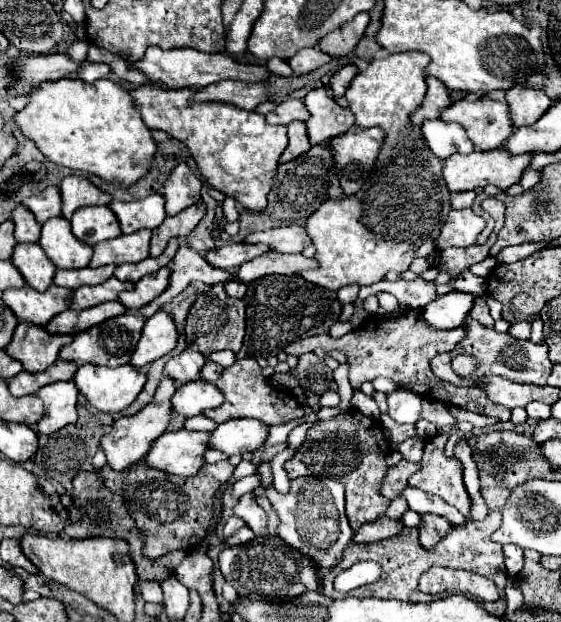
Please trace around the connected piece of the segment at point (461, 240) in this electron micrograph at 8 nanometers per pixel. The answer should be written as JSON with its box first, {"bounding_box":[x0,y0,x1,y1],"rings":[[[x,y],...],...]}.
{"bounding_box":[435,209,485,249],"rings":[[[451,209],[449,225],[445,225],[441,235],[435,239],[435,247],[445,249],[473,245],[483,227],[485,219],[475,215],[471,209]]]}

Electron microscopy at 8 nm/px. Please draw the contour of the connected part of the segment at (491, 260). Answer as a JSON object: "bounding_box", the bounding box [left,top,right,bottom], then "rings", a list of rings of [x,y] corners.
{"bounding_box":[469,255,497,277],"rings":[[[489,255],[483,261],[476,263],[469,267],[471,272],[480,277],[488,277],[491,271],[496,267],[497,260],[495,257]]]}

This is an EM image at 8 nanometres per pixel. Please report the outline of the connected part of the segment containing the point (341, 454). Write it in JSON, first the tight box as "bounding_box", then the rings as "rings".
{"bounding_box":[285,411,389,529],"rings":[[[343,411],[329,421],[315,423],[303,445],[299,447],[297,455],[285,463],[285,471],[289,477],[311,475],[319,479],[335,479],[345,485],[345,513],[349,519],[351,529],[359,529],[363,523],[375,521],[383,517],[387,511],[389,501],[379,497],[379,485],[383,483],[387,463],[385,457],[389,453],[389,443],[379,421],[365,417],[363,413]]]}

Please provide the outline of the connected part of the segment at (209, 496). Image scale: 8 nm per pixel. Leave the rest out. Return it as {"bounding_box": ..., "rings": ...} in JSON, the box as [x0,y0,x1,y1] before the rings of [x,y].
{"bounding_box":[99,459,235,561],"rings":[[[145,459],[137,461],[129,469],[113,471],[109,465],[99,469],[99,475],[109,491],[119,493],[125,499],[125,505],[137,525],[139,531],[145,535],[143,555],[151,561],[159,559],[161,555],[177,549],[191,551],[207,535],[207,527],[219,523],[221,513],[213,511],[213,501],[221,493],[221,485],[233,475],[235,467],[229,461],[219,461],[215,465],[203,465],[201,473],[195,477],[183,479],[177,475],[169,475],[165,471],[153,469],[143,463]]]}

